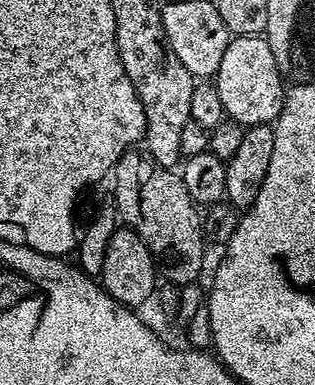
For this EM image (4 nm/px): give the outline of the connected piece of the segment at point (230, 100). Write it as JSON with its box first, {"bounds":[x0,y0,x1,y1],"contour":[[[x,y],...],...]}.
{"bounds":[213,36,285,124],"contour":[[[237,36],[231,39],[225,50],[225,58],[221,58],[221,66],[215,71],[213,82],[217,86],[217,94],[221,94],[221,106],[224,113],[238,124],[271,124],[281,114],[285,99],[284,73],[273,62],[273,50],[269,50],[269,42],[263,36]]]}

